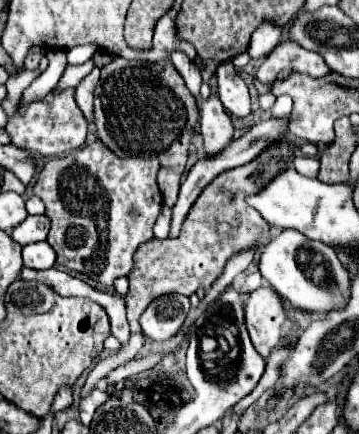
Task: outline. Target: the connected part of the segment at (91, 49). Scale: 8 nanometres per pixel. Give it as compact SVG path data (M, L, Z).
M97 44L77 46L77 48L73 48L73 50L67 52L67 60L69 60L69 64L83 64L83 62L87 62L97 50L99 50Z

